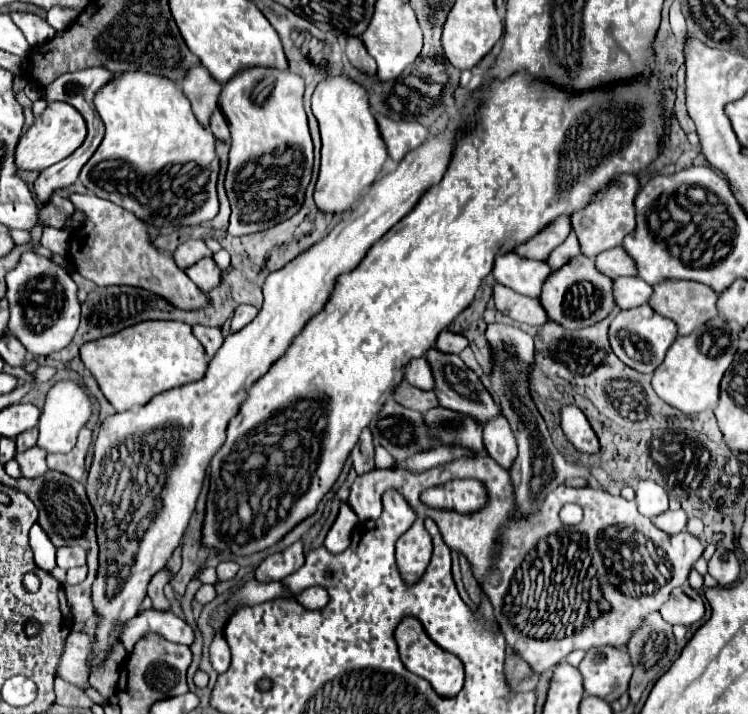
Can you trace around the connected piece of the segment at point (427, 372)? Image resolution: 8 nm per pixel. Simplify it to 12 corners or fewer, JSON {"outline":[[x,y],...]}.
{"outline":[[413,358],[403,376],[421,390],[433,390],[427,360]]}

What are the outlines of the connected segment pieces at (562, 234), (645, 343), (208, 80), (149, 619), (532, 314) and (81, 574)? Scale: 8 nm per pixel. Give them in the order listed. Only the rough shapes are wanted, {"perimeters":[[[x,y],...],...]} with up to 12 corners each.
{"perimeters":[[[561,216],[521,244],[515,252],[531,260],[547,260],[571,232],[571,220]],[[649,304],[621,310],[609,342],[621,362],[655,372],[677,338]],[[201,64],[181,88],[207,128],[223,86]],[[141,610],[123,622],[119,640],[127,654],[145,634],[193,642],[193,628],[173,612]],[[495,284],[497,310],[517,322],[549,320],[539,300]],[[87,566],[67,570],[65,586],[79,584],[87,578]]]}

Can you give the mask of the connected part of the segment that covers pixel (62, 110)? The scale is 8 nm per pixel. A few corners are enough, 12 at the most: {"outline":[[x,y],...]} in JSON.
{"outline":[[49,102],[21,136],[15,164],[41,172],[85,140],[85,120]]}

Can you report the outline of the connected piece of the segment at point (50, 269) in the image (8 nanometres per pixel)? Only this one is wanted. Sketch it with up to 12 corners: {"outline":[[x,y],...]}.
{"outline":[[39,244],[7,274],[9,332],[29,358],[65,348],[77,284]]}

